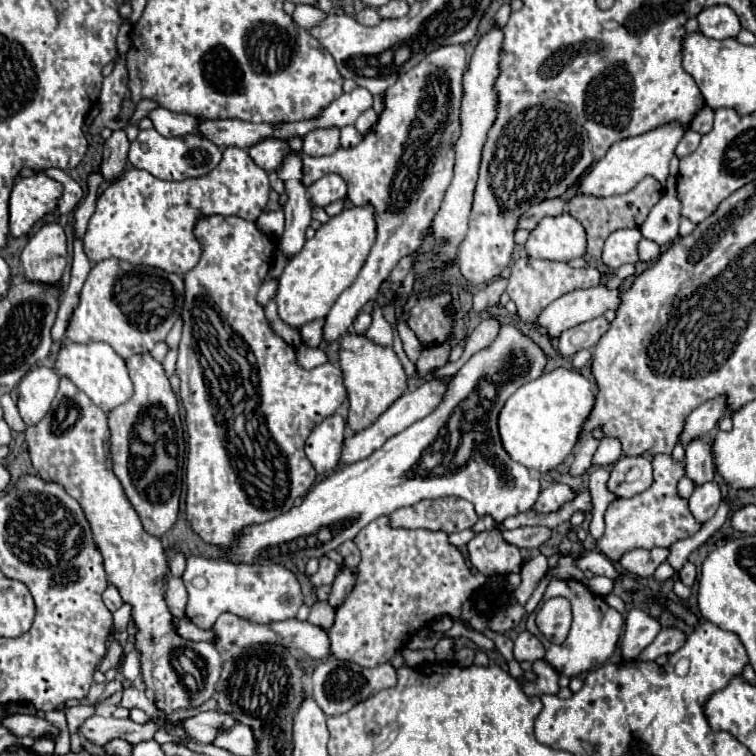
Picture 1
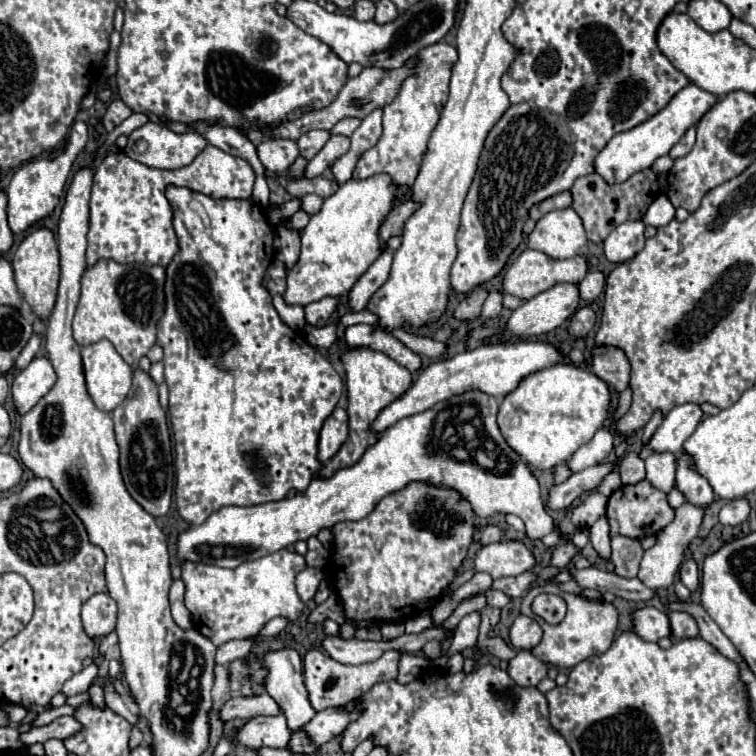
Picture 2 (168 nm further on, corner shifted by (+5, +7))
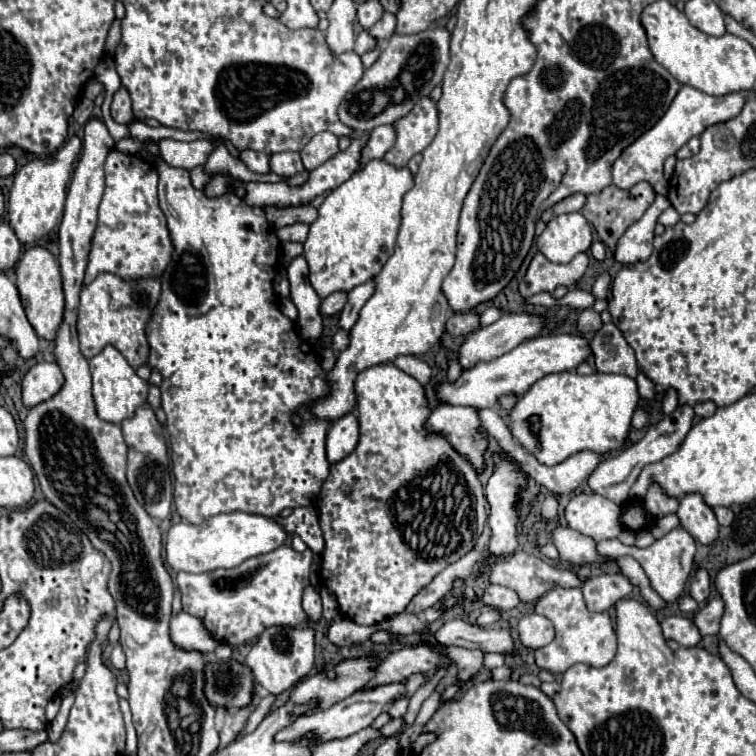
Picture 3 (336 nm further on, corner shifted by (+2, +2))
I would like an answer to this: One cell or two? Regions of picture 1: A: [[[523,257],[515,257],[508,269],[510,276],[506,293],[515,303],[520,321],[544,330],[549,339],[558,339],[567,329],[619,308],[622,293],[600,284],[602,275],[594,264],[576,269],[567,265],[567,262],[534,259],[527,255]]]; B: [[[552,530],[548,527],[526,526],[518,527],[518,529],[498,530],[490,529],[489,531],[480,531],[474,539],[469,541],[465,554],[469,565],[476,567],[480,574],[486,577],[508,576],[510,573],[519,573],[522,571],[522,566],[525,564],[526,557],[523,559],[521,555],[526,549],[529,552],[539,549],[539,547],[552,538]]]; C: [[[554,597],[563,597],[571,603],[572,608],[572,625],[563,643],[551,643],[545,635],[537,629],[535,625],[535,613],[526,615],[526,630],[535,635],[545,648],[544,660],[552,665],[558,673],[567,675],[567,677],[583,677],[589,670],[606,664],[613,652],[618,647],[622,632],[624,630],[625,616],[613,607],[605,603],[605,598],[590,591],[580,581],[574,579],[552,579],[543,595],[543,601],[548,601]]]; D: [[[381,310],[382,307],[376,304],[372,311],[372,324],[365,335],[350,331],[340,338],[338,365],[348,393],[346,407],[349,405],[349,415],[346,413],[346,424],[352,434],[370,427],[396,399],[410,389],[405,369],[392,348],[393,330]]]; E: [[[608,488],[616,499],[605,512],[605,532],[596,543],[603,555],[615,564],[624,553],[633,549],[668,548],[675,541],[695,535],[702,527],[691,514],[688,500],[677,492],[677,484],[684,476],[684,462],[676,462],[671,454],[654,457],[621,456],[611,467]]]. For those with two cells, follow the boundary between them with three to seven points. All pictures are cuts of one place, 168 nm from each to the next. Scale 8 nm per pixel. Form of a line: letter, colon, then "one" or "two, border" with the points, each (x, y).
A: two, border (600, 284), (577, 288), (560, 294), (538, 313), (535, 317), (535, 324)
B: two, border (501, 530), (500, 533), (505, 541), (514, 544), (523, 551)
C: one
D: two, border (363, 336), (382, 346), (391, 347)
E: two, border (651, 457), (651, 484), (634, 495), (616, 498)

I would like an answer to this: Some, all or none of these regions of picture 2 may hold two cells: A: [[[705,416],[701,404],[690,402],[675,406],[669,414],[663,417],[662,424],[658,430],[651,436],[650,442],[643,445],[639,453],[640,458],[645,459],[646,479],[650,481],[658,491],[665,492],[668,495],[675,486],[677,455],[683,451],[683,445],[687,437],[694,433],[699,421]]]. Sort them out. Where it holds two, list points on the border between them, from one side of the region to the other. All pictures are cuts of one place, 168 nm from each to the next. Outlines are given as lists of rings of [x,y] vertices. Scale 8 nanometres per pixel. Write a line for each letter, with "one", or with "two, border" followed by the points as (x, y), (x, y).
A: two, border (677, 454), (672, 451), (653, 451), (644, 458)

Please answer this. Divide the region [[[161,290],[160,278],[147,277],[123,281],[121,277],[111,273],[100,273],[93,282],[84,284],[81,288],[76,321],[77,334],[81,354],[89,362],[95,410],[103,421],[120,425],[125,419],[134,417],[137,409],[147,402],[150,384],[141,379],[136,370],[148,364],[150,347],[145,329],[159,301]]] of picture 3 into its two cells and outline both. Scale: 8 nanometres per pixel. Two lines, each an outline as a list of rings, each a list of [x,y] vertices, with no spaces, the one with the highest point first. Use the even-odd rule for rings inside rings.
[[[111,273],[99,276],[81,288],[77,314],[77,334],[80,351],[85,359],[98,355],[106,345],[114,345],[133,369],[148,364],[149,342],[145,329],[159,301],[160,278],[147,277],[123,281]]]
[[[106,345],[95,357],[88,359],[92,375],[92,394],[97,415],[108,423],[122,424],[134,417],[137,409],[147,402],[148,381],[141,379],[114,345]]]

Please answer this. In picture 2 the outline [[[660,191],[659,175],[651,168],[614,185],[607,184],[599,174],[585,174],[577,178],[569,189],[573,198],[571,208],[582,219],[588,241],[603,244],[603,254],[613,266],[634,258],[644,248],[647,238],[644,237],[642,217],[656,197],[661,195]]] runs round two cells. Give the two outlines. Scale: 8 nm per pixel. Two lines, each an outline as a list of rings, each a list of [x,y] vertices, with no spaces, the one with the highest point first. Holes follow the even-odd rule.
[[[651,168],[641,170],[628,180],[614,185],[607,184],[599,174],[585,174],[577,178],[569,189],[573,198],[571,208],[582,219],[588,241],[594,244],[603,244],[603,240],[619,224],[641,220],[650,204],[661,195],[660,191],[659,175]]]
[[[641,220],[623,222],[608,234],[603,240],[605,258],[613,264],[626,262],[645,246],[646,237],[644,237],[645,224]]]

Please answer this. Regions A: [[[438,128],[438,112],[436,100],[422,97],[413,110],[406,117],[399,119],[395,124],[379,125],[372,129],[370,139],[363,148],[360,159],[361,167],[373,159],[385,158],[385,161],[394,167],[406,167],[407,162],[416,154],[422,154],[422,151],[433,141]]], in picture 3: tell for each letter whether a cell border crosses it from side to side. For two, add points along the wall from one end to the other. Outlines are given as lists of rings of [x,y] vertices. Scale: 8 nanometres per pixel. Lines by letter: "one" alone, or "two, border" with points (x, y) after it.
A: two, border (394, 124), (395, 140), (383, 155), (384, 157)

